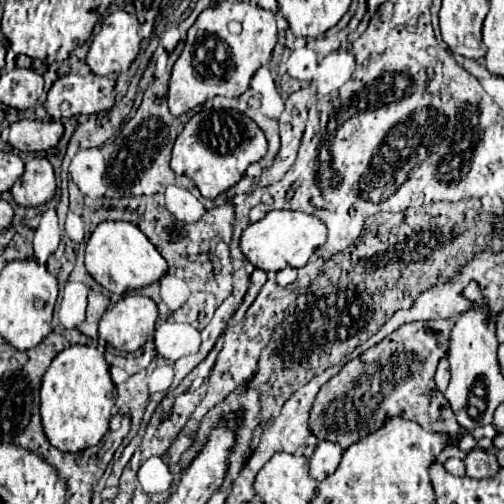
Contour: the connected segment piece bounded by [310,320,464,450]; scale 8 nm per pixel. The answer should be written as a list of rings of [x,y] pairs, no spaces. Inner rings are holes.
[[[430,320],[402,324],[382,342],[350,360],[316,394],[310,410],[310,430],[318,440],[338,442],[342,450],[370,432],[382,428],[388,418],[418,422],[428,432],[460,438],[462,426],[454,420],[450,402],[434,384],[438,362],[446,356],[452,320]]]

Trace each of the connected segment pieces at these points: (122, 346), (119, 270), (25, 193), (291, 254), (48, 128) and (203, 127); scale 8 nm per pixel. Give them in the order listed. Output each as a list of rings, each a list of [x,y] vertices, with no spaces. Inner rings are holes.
[[[126,294],[100,320],[100,338],[120,352],[136,352],[154,336],[158,308],[152,298]]]
[[[102,222],[86,242],[86,270],[108,292],[126,294],[158,282],[166,274],[166,260],[154,244],[130,222]]]
[[[46,158],[28,160],[22,178],[12,186],[10,194],[20,206],[40,206],[52,200],[56,194],[56,176],[52,164]]]
[[[270,210],[262,220],[250,224],[240,236],[240,250],[250,264],[270,272],[282,270],[284,266],[302,268],[310,256],[326,244],[326,224],[312,214],[294,210]]]
[[[22,119],[9,126],[8,143],[22,152],[40,152],[54,148],[64,134],[60,122]]]
[[[200,110],[178,134],[170,166],[178,176],[184,174],[194,180],[204,198],[216,198],[232,188],[244,176],[246,168],[262,160],[266,152],[268,144],[264,132],[246,114],[238,110]]]

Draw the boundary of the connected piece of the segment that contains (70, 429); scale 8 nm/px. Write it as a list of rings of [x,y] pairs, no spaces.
[[[70,346],[62,350],[42,378],[40,402],[44,434],[54,448],[76,454],[96,446],[108,432],[116,402],[116,386],[110,378],[104,354],[92,346]]]

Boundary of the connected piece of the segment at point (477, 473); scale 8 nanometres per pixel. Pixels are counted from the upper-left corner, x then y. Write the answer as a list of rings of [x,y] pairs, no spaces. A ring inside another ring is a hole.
[[[474,448],[464,462],[466,462],[466,476],[470,478],[490,478],[496,476],[500,470],[496,456],[480,448]]]

